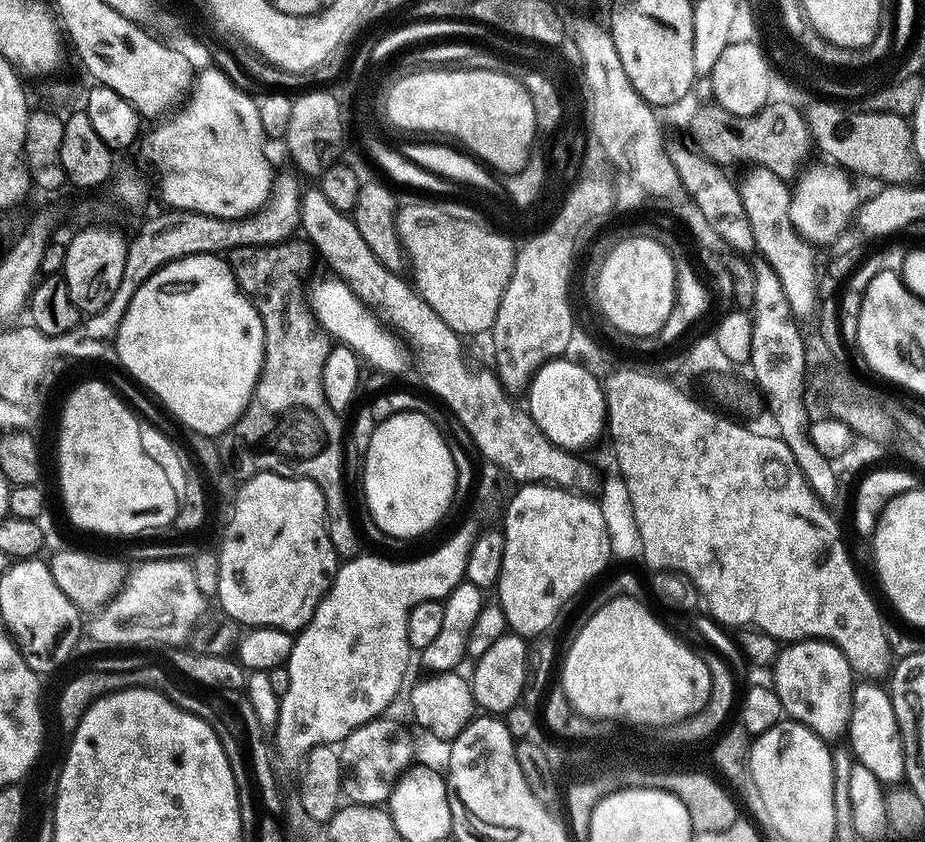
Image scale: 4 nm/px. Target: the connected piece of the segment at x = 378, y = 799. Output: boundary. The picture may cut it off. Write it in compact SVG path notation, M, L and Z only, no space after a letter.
M377 718L358 726L358 730L351 732L339 745L343 772L342 792L351 803L383 805L392 792L392 785L413 763L411 746L400 744L400 728L388 719Z

